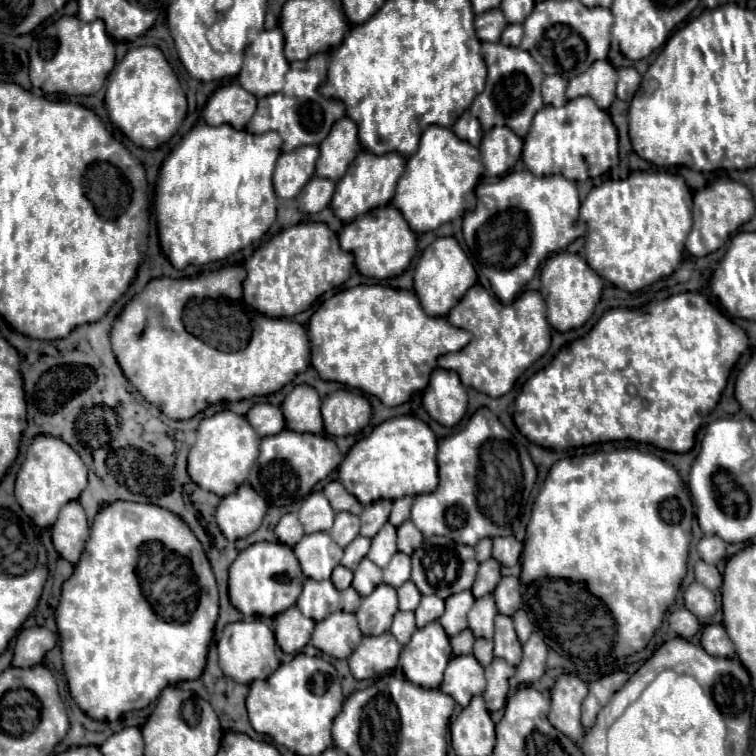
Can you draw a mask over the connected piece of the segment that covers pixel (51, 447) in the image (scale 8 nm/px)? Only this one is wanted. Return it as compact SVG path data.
M36 435L16 475L16 501L38 527L52 527L60 507L78 499L78 495L84 491L88 483L86 477L86 465L76 455L76 451L68 447L68 443L52 435Z

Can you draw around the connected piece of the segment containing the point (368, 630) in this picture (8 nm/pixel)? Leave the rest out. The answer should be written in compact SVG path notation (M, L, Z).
M380 583L380 587L376 587L372 595L362 599L360 609L356 611L362 635L382 635L384 631L388 631L396 611L396 589Z

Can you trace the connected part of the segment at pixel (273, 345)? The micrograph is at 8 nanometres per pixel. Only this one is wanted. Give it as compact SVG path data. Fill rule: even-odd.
M230 265L198 277L152 279L114 321L110 333L112 351L126 379L148 403L156 405L170 419L190 419L218 401L240 401L276 393L300 371L306 371L310 363L310 341L300 323L260 317L250 329L250 319L248 315L244 317L240 303L226 301L242 298L244 277L244 267ZM214 311L218 313L214 315ZM182 321L198 339L185 331Z

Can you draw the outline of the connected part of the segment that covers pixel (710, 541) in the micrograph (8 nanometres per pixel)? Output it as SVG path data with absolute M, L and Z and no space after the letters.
M710 535L710 537L702 537L696 545L698 549L698 555L702 561L706 563L718 563L720 559L724 559L724 553L726 553L726 543L722 539L716 539L716 535Z

